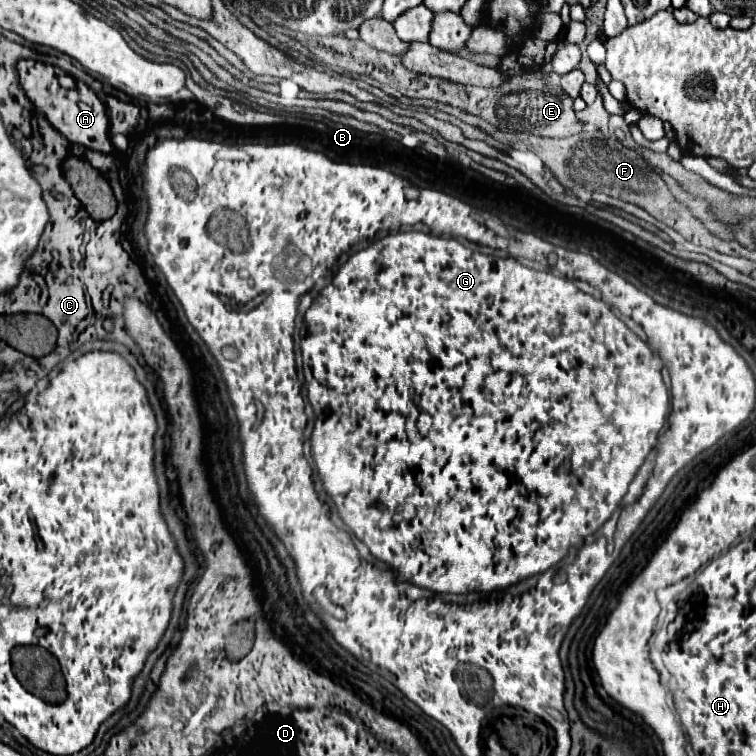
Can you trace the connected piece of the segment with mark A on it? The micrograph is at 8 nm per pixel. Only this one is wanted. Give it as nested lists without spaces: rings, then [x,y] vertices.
[[[22,59],[16,65],[18,69],[18,81],[26,93],[26,97],[34,103],[36,109],[40,109],[50,125],[58,129],[68,141],[80,143],[88,149],[96,151],[110,151],[110,139],[108,139],[108,115],[102,101],[96,97],[96,93],[82,81],[76,81],[74,89],[62,89],[58,83],[58,77],[64,75],[62,69],[56,69],[52,65]]]

